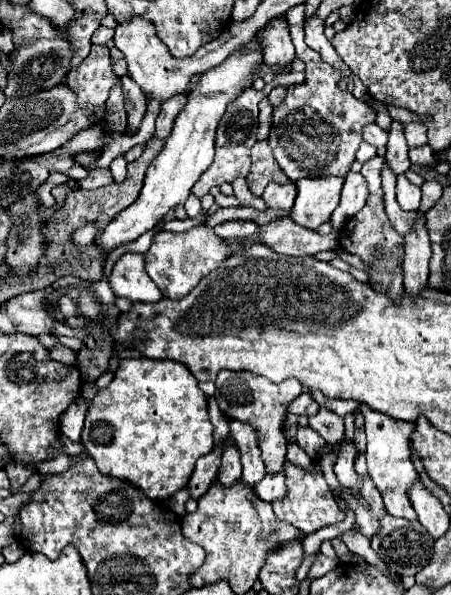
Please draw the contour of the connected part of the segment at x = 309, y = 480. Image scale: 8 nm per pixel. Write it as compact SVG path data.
M285 460L285 470L283 472L297 472L297 474L291 474L291 478L285 480L287 484L287 494L283 500L277 500L273 504L273 512L279 520L283 522L289 522L293 524L295 528L303 530L305 534L311 534L311 532L317 532L321 530L323 526L329 526L329 524L335 524L335 522L341 522L345 518L345 512L337 506L327 482L323 480L323 476L315 474L315 472L323 472L321 466L319 466L319 460L313 460L315 462L315 468L313 470L303 470L299 466L295 466L293 462Z

